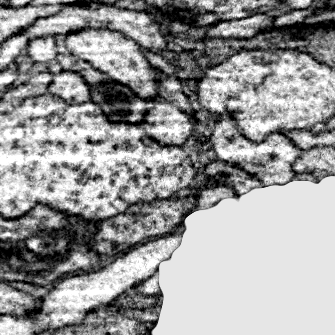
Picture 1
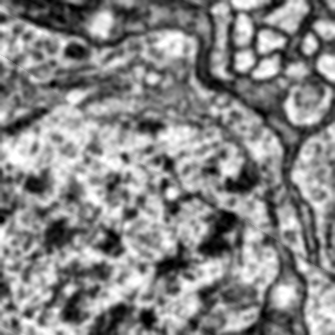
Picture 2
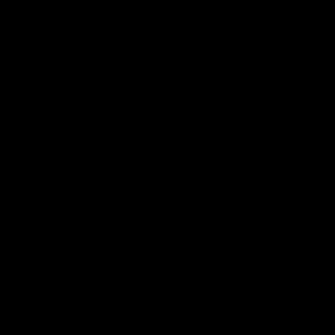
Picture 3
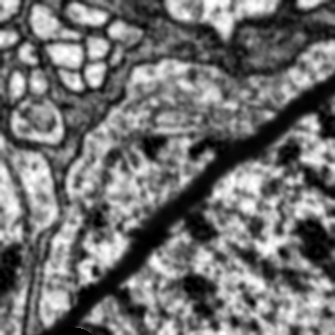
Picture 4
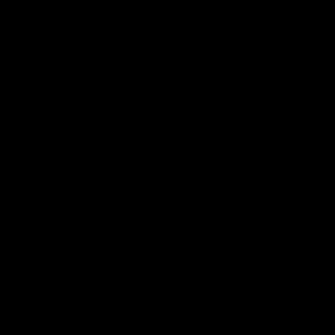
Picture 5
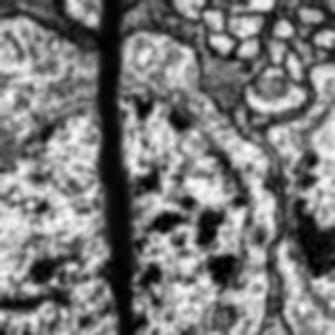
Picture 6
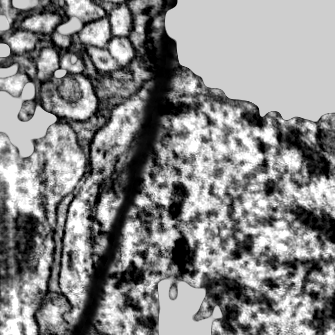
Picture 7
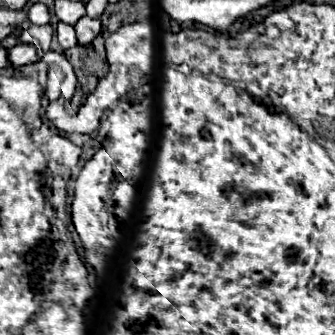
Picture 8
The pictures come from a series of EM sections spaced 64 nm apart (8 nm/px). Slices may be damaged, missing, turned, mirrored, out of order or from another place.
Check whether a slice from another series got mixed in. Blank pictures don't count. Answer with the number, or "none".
1

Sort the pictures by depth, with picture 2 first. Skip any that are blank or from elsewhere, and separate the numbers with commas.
2, 7, 4, 6, 8

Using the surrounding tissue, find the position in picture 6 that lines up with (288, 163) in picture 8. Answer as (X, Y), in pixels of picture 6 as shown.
(46, 179)

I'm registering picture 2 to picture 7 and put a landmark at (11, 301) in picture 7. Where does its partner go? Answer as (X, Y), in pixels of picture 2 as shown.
(326, 286)

